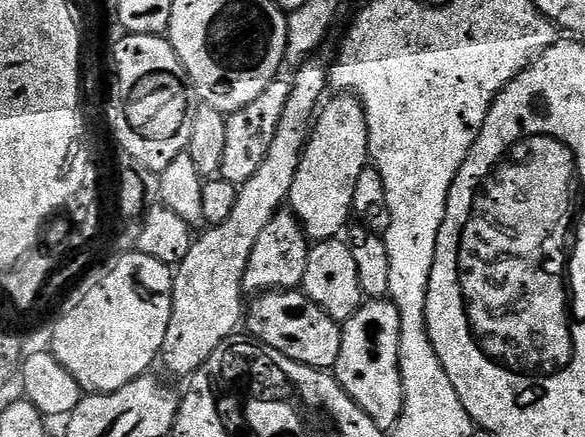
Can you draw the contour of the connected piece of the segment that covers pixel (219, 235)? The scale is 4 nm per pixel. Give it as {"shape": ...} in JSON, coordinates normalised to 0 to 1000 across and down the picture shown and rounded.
{"shape":[[[532,133],[504,165],[509,167],[503,183],[494,185],[492,233],[485,243],[472,316],[465,316],[465,334],[458,339],[451,371],[444,371],[438,398],[431,398],[424,416],[407,423],[397,490],[390,490],[383,508],[357,515],[350,524],[354,531],[326,556],[321,590],[301,609],[294,728],[287,737],[287,764],[280,764],[280,792],[274,808],[275,831],[284,831],[285,847],[297,860],[330,860],[333,847],[349,838],[349,828],[362,819],[366,803],[385,778],[405,762],[400,757],[407,741],[410,751],[415,739],[414,638],[424,590],[431,590],[431,563],[438,563],[438,545],[444,545],[451,517],[458,517],[468,492],[484,483],[496,455],[516,346],[530,318],[540,259],[559,217],[561,156],[556,144],[550,149],[544,133]]]}

